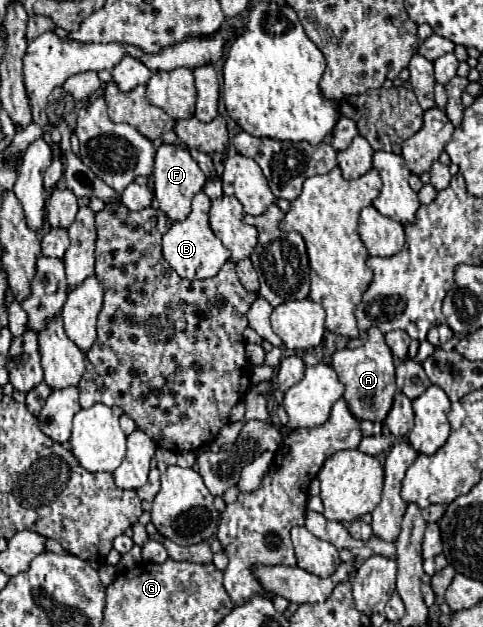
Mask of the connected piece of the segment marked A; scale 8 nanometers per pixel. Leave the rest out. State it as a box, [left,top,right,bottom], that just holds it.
[331,328,397,422]

